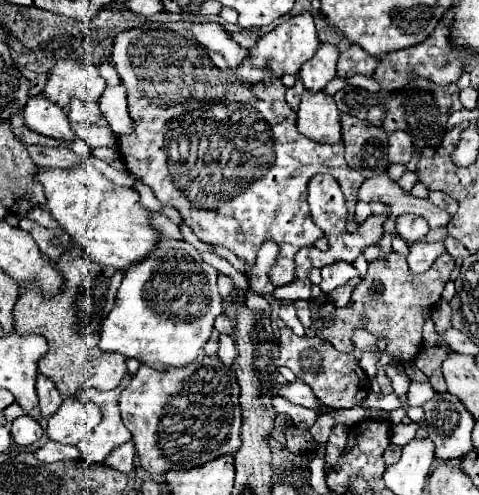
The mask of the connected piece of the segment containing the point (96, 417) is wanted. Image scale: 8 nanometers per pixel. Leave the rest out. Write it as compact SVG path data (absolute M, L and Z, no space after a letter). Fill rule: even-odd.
M76 396L64 398L60 408L48 418L46 434L50 440L78 444L102 422L102 412L94 402L82 402Z

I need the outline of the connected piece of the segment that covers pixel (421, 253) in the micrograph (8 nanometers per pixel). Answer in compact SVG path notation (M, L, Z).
M418 240L410 246L410 254L408 254L408 266L412 268L412 272L420 274L424 270L428 270L428 266L432 266L432 262L444 252L444 244L442 242L424 242Z

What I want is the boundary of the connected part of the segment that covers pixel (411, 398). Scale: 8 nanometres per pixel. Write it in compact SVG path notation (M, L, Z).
M412 382L410 390L408 390L408 406L422 406L424 402L428 402L434 396L434 388L430 384L420 384L420 382Z

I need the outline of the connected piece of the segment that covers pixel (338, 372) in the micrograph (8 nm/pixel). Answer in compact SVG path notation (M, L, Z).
M290 328L280 330L280 356L278 366L290 368L298 380L308 384L314 390L314 396L332 408L354 408L358 406L370 392L370 382L366 372L360 368L358 360L352 354L344 354L336 350L324 338L308 338L296 336Z

